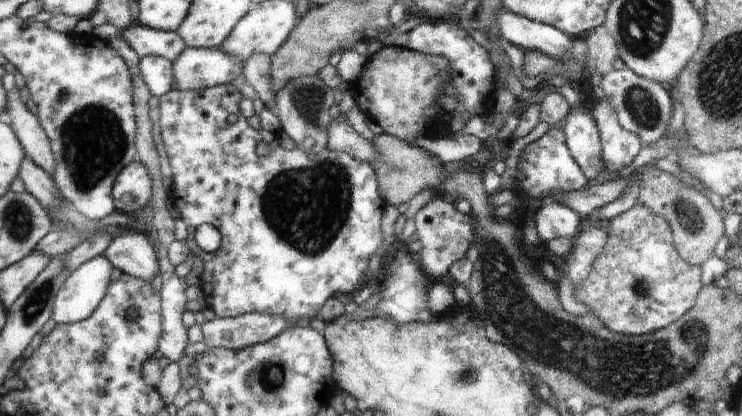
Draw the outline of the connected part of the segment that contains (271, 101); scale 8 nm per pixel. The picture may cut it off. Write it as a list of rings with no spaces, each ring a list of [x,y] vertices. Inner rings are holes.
[[[265,54],[250,56],[244,62],[242,70],[247,84],[254,88],[256,95],[259,96],[258,104],[268,108],[270,112],[276,113],[277,91],[272,88],[272,62],[271,57]]]

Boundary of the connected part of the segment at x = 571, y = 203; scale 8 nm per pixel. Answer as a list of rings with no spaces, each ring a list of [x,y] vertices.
[[[627,178],[604,181],[593,186],[585,186],[580,190],[552,194],[552,198],[569,206],[584,221],[595,210],[614,202],[626,190]]]

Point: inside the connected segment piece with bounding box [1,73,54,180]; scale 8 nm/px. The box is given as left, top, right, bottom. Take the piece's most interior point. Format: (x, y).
(33, 139)

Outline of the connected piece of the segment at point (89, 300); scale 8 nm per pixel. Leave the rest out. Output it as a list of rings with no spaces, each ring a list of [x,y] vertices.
[[[104,255],[83,262],[58,291],[52,302],[52,318],[62,324],[86,320],[104,298],[112,270]]]

